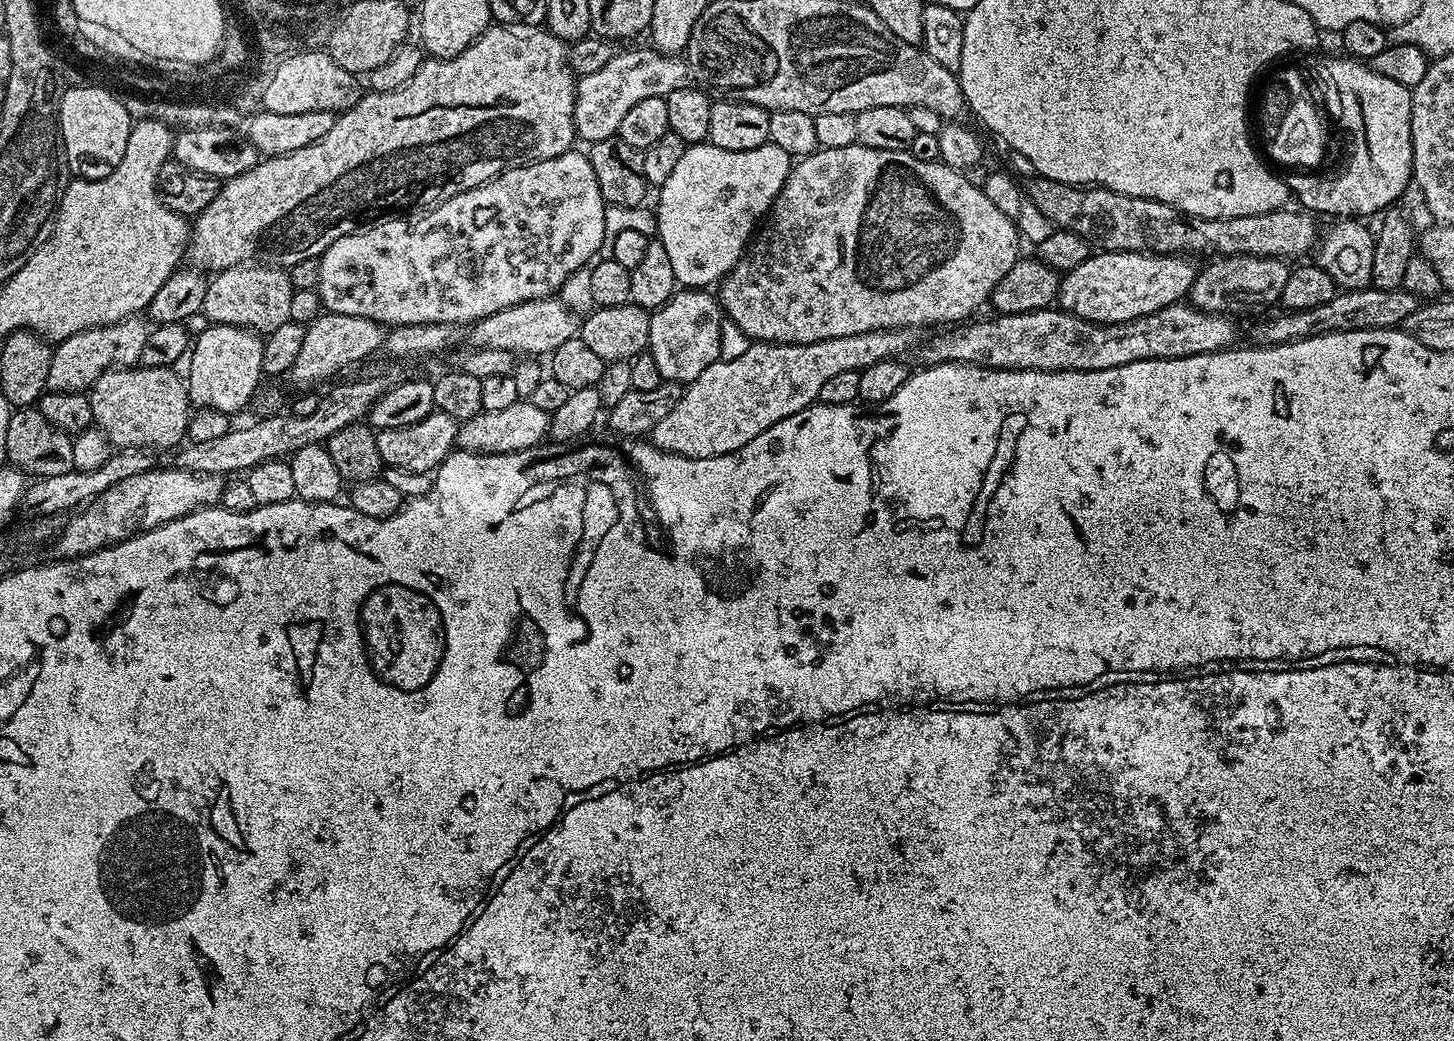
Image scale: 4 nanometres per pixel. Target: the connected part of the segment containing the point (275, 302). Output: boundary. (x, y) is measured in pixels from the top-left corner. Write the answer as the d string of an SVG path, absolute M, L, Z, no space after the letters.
M264 262L227 268L208 280L202 311L212 324L229 324L247 328L257 334L278 330L282 322L290 320L290 298L294 289L287 271Z

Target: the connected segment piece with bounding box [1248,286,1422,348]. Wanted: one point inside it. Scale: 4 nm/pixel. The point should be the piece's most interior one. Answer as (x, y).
(1365, 308)

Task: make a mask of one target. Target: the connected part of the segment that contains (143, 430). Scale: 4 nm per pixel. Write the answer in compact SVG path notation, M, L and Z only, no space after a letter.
M133 366L131 368L110 368L94 381L90 389L88 401L92 407L92 419L95 427L101 428L110 438L113 449L160 448L175 449L188 435L188 421L190 419L190 403L188 385L170 368L145 368Z

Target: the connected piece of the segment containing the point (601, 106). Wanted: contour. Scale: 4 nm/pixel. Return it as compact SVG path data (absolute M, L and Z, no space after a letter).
M651 46L636 48L633 52L617 51L616 56L602 66L602 70L586 74L576 81L574 126L577 137L581 141L588 140L589 145L613 139L619 133L622 118L626 118L627 112L642 102L642 98L666 98L685 83L684 75L687 77L689 72L689 65L683 59L663 56Z

